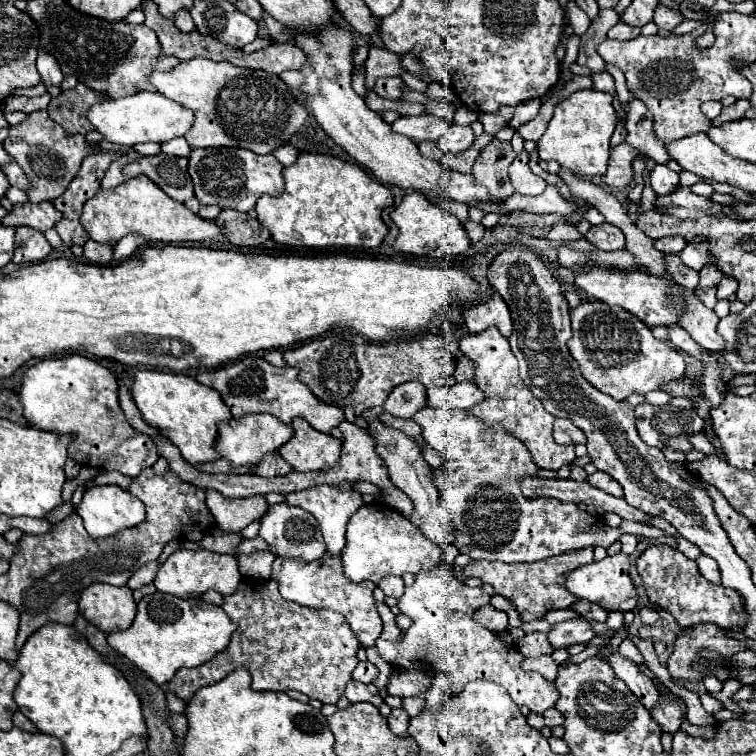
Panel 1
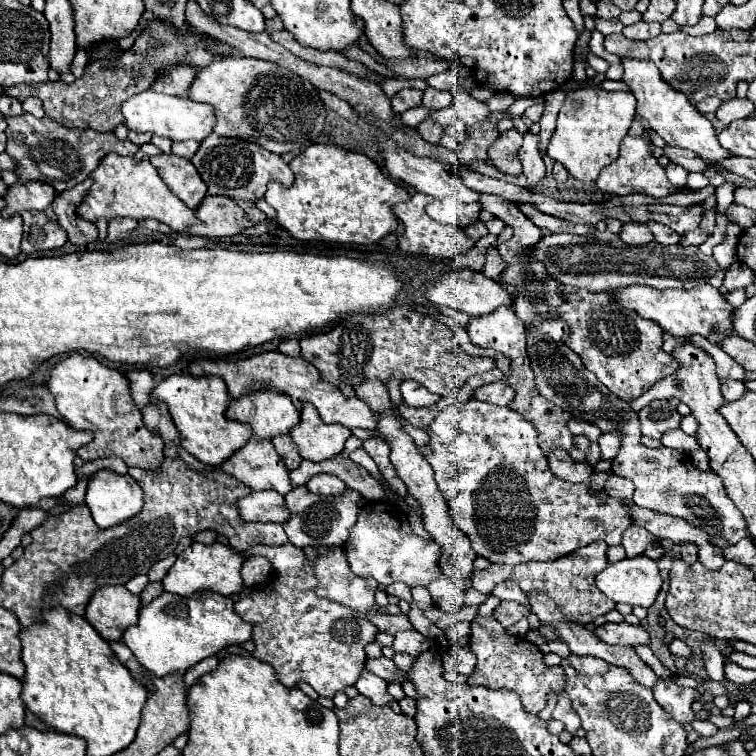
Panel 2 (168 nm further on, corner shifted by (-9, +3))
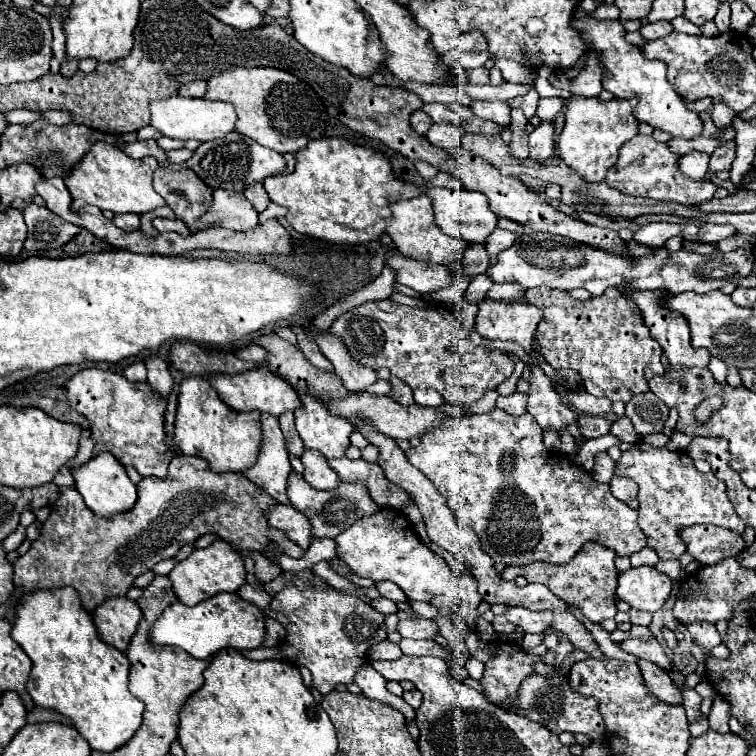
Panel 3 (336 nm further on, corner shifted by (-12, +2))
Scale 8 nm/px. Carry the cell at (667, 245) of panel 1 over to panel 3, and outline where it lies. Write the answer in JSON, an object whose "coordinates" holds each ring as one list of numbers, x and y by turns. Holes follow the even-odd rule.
{"coordinates":[[706,223,700,227,700,239,704,243,714,243,714,241,726,239,732,233,736,233,736,229,732,225,710,225,710,223]]}

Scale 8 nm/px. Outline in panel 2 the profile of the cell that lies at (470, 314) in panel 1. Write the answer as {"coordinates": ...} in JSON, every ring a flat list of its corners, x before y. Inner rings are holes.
{"coordinates":[[459,270,459,272,445,274,441,280,431,282,427,286,425,296,439,306,449,306,453,310,461,310,461,312,469,314,471,318,489,316,499,306,513,306,509,292,497,280,491,280,491,278,483,276,483,272,473,272,473,270]]}

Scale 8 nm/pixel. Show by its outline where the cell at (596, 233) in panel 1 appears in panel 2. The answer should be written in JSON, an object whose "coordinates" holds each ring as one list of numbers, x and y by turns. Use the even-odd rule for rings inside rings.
{"coordinates":[[627,222,621,226,621,232,619,232,619,238,625,242,625,244,645,244,645,242,651,242,653,240,653,234,649,232,649,228,641,222]]}

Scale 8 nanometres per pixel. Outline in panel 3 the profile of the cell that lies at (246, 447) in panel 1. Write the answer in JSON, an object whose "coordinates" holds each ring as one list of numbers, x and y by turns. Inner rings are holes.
{"coordinates":[[256,367,240,375,212,375,208,381,216,389,218,397,236,411,260,411,260,413,272,413,278,417,284,411,296,411,300,407,300,397,288,385,288,381,284,381,282,377,274,375,264,367]]}

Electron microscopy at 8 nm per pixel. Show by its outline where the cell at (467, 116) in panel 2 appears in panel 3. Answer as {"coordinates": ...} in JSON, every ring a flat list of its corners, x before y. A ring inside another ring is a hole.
{"coordinates":[[472,101,472,111,494,123,510,123,510,107,504,101]]}

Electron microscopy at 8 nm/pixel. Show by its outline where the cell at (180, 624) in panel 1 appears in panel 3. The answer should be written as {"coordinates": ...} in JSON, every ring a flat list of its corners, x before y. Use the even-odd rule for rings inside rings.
{"coordinates":[[218,593,194,607,180,601,172,603,150,629,152,645,174,645,184,649,196,659,210,659,224,647,258,649,266,639,264,613,252,603,244,601,238,593]]}

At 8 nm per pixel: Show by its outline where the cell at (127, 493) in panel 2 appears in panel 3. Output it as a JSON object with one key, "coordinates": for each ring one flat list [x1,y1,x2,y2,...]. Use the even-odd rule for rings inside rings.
{"coordinates":[[100,453,96,457,92,457,90,461,86,461,80,467,72,467,72,475,74,475,74,483,78,493,82,495,84,503,102,517,114,515,114,513,122,513,134,507,138,495,136,495,136,485,128,479,126,469,122,467,122,463,112,455,112,453]]}

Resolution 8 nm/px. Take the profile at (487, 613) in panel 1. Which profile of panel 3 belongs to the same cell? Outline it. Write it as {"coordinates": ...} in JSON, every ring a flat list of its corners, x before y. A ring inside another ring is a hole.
{"coordinates":[[508,607,508,611,504,613,508,621,512,621,514,625,522,627,524,633,546,633,552,627,552,613,550,611,528,611,522,607]]}

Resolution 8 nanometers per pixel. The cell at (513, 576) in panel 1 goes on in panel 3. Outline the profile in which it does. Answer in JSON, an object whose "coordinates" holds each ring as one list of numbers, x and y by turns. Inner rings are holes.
{"coordinates":[[588,541,582,545,582,549,576,553,576,557,566,565,550,565,550,563,532,563,524,567,506,567,502,571,502,579,514,581,516,577,524,577,528,583,542,583,546,585,558,599,564,603,576,607,586,615,590,621,600,623,602,619,616,615,616,603,614,603,614,591,616,591,616,579,618,571,614,567,616,553,600,543]]}

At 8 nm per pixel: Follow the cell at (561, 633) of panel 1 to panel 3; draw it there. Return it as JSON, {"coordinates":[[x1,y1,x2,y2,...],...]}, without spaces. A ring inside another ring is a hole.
{"coordinates":[[640,637,640,639,626,639,620,643,620,647,640,659,648,659,654,665,658,665,664,671,672,671,672,661,670,657,664,653,662,645,654,639,654,637]]}

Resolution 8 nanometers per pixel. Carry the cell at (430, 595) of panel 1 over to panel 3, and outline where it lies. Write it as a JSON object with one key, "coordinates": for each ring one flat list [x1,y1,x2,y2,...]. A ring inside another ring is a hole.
{"coordinates":[[500,643,494,657,486,663,484,677,480,679,486,699,494,705,504,705,516,699,520,683,534,671,534,661,540,661,540,657,524,653,518,645]]}

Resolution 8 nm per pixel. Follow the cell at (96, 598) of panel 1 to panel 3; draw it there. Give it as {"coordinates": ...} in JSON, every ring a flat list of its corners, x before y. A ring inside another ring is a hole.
{"coordinates":[[116,597,106,599,100,607,96,607,92,617,100,639,120,651,126,651,142,619,142,609,128,597]]}

